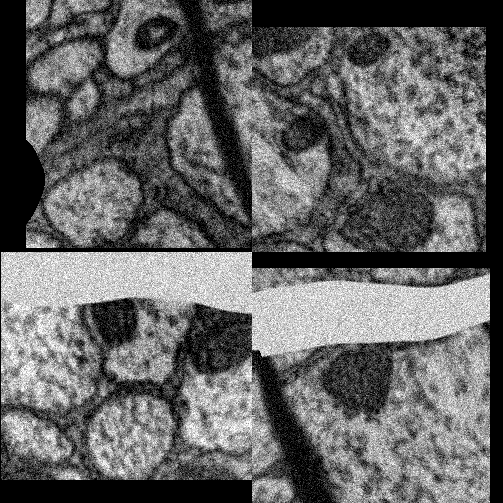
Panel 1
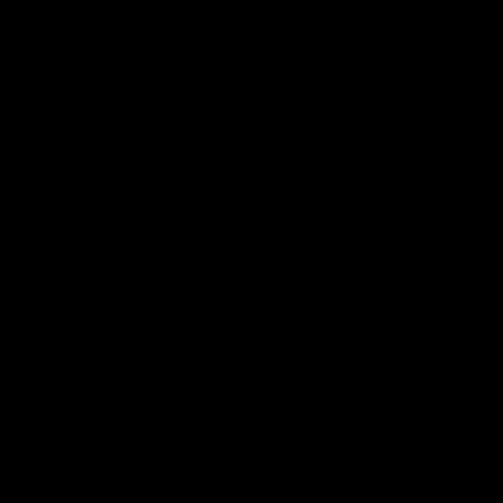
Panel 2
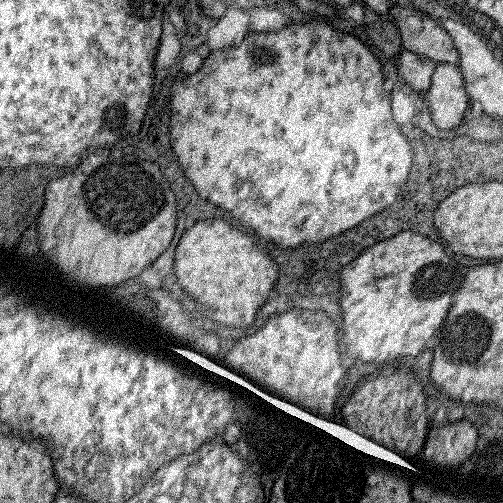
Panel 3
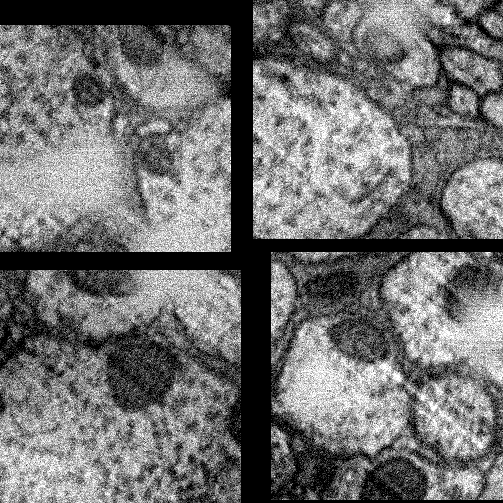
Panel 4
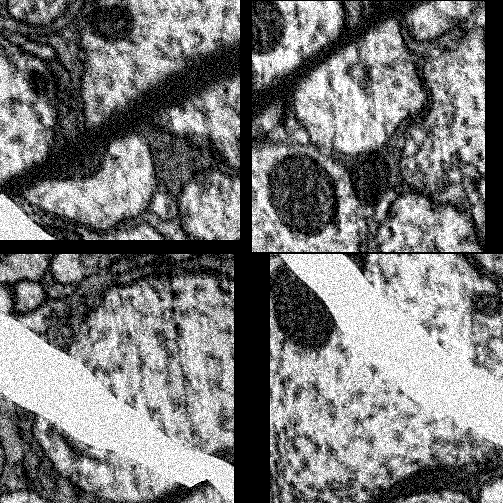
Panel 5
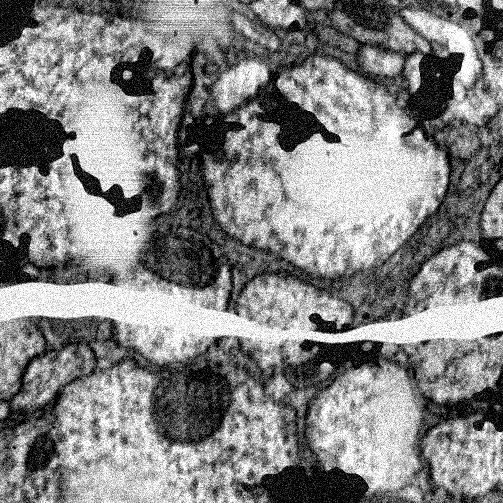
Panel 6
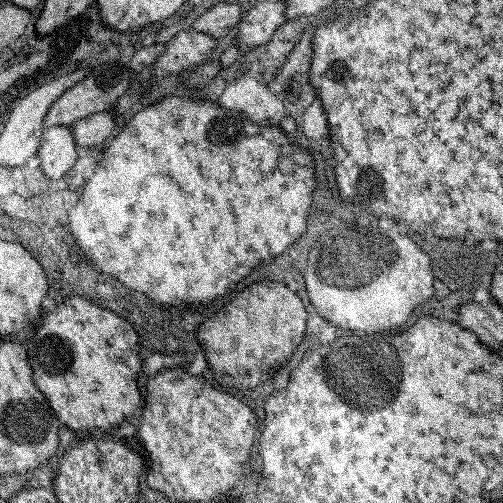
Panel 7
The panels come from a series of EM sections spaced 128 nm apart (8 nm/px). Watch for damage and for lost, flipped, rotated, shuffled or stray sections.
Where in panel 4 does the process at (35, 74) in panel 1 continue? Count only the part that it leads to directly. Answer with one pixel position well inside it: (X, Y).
(462, 66)

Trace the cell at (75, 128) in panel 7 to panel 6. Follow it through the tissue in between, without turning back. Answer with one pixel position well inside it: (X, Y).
(373, 61)

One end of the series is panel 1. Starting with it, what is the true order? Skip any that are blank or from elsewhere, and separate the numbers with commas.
1, 4, 5, 3, 7, 6

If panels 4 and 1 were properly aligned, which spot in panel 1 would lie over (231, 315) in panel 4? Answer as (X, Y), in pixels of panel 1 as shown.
(264, 274)

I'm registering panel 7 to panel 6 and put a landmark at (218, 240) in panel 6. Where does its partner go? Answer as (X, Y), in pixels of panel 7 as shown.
(306, 244)

